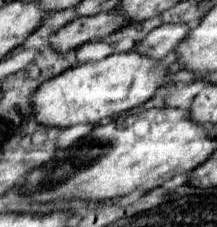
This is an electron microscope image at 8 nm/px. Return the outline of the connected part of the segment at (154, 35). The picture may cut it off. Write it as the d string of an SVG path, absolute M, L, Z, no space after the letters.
M184 23L160 25L154 31L150 31L144 39L140 39L134 45L134 49L136 53L148 53L148 57L164 59L188 35L188 31L190 31L190 25L184 25Z

